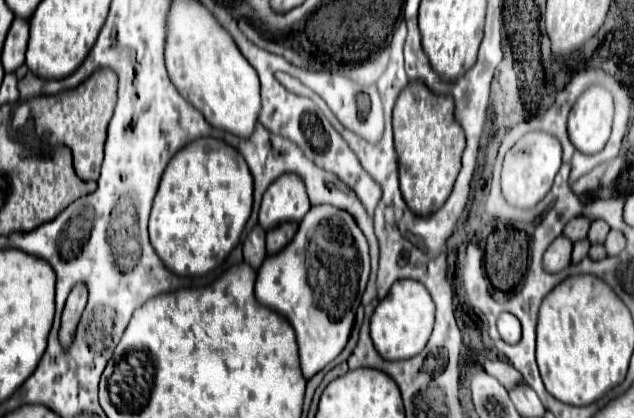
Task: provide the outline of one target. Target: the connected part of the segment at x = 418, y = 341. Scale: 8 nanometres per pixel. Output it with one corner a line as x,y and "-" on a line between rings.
398,280
388,296
380,300
370,318
370,336
378,354
386,360
406,360
426,346
434,324
434,302
418,280

